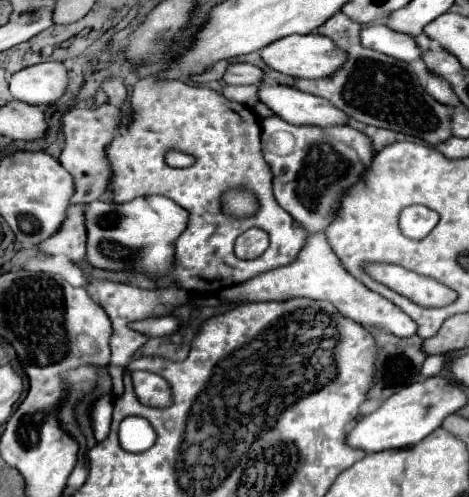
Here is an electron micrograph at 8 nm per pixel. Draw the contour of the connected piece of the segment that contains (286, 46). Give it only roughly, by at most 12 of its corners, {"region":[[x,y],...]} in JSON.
{"region":[[320,34],[286,36],[260,50],[268,68],[326,78],[346,54]]}

